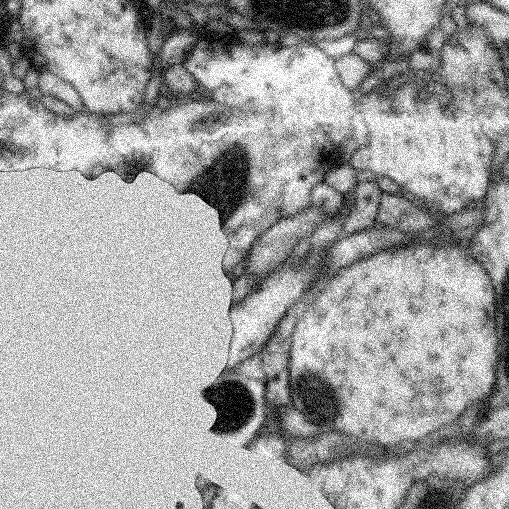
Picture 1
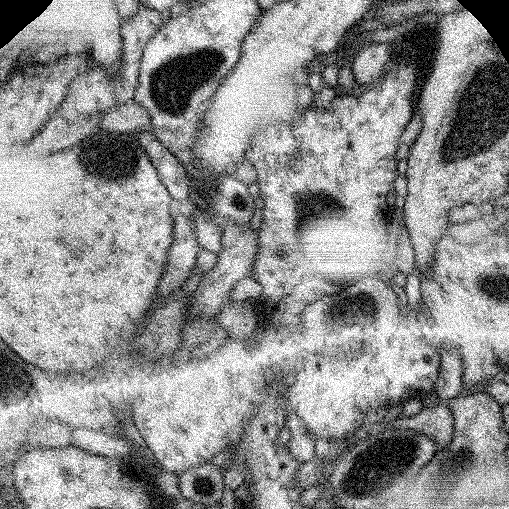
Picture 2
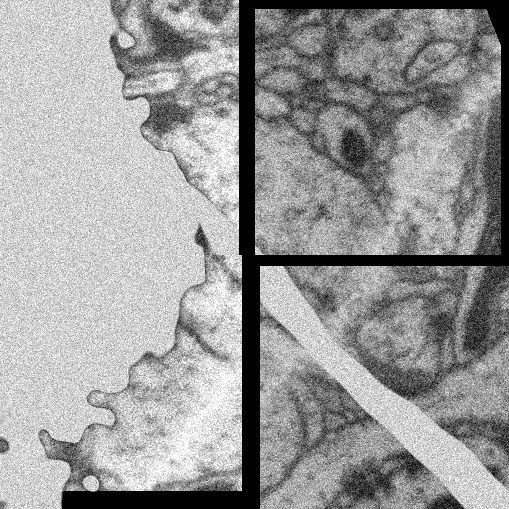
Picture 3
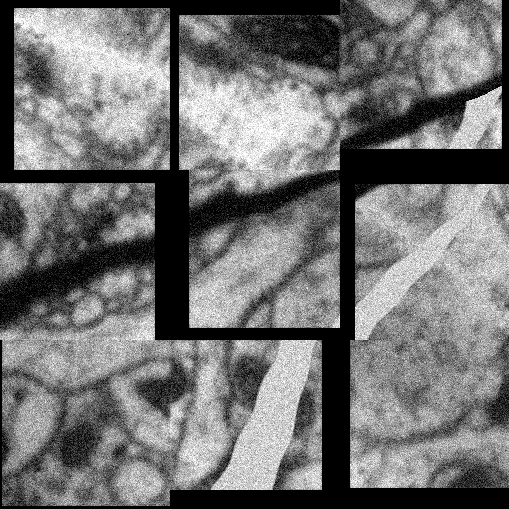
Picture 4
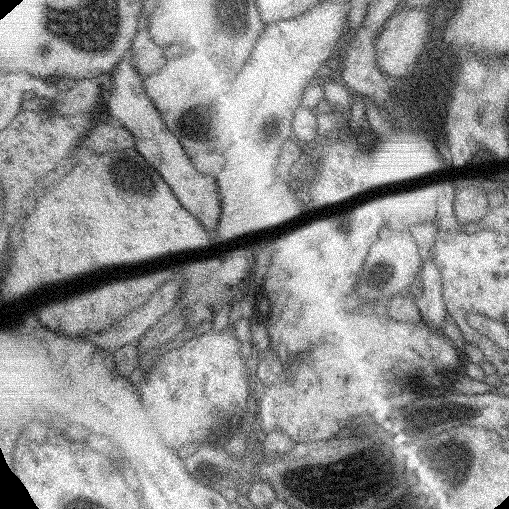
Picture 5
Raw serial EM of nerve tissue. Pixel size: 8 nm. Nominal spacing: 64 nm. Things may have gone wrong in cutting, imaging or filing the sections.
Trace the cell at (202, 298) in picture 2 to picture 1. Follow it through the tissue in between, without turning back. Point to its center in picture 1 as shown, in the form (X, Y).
(271, 250)

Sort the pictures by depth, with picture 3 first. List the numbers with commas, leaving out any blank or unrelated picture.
3, 5, 4, 1, 2

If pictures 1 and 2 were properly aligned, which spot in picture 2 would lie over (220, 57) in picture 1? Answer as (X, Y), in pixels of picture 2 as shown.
(415, 377)

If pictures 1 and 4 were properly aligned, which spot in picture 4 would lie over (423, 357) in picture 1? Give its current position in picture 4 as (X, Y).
(429, 344)

